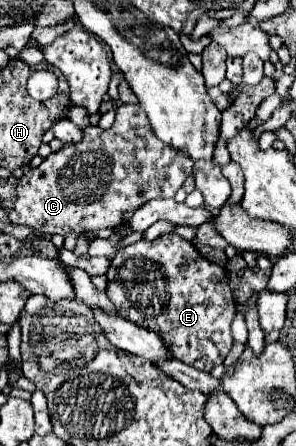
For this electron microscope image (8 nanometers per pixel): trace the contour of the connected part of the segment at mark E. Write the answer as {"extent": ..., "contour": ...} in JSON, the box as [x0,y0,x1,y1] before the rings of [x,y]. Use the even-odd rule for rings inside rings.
{"extent":[106,234,236,372],"contour":[[[168,234],[168,236],[156,238],[152,242],[140,240],[136,244],[120,248],[118,254],[112,258],[106,278],[108,278],[106,294],[114,302],[118,312],[126,320],[162,336],[162,340],[166,342],[166,346],[178,360],[194,366],[196,370],[204,370],[204,372],[210,372],[214,366],[224,362],[224,358],[228,356],[232,342],[234,342],[230,324],[236,314],[236,302],[234,302],[232,290],[228,286],[226,270],[222,266],[202,258],[190,242],[186,242],[178,234]]]}

